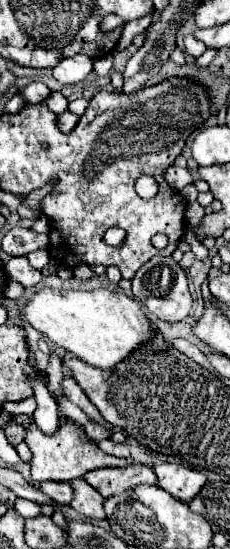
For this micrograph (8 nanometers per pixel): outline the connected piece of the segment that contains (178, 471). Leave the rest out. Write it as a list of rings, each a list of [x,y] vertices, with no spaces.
[[[158,464],[154,466],[154,474],[158,478],[158,486],[182,502],[190,502],[206,484],[206,476],[202,472],[182,464]]]

